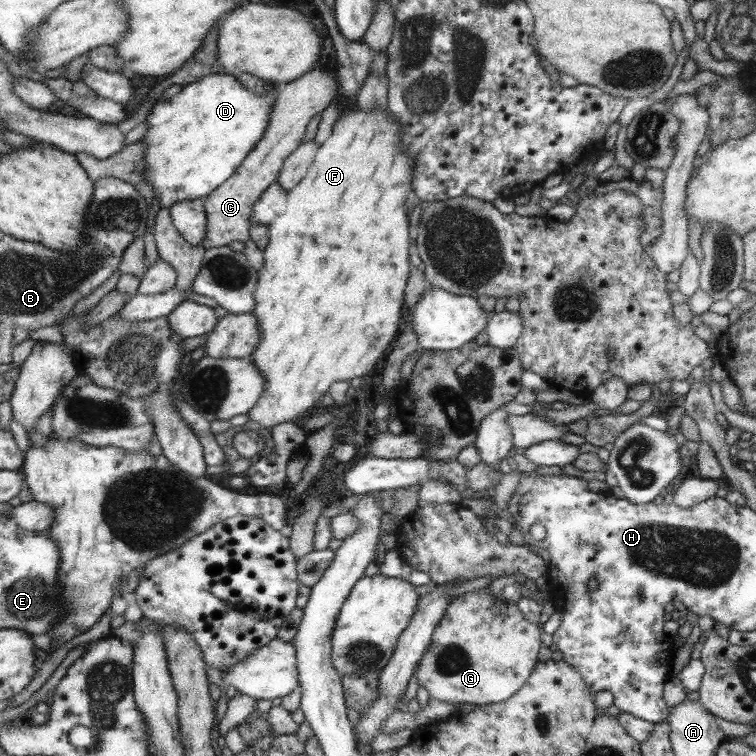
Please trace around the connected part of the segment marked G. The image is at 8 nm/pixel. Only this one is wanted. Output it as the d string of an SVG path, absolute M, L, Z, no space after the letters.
M487 587L462 593L450 600L441 622L434 628L429 647L418 660L415 680L433 700L453 705L475 703L475 706L503 702L526 683L538 663L537 650L541 646L539 634L541 630L519 614L515 603L493 597Z

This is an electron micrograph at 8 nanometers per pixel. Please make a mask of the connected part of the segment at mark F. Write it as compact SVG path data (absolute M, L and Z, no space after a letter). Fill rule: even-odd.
M352 104L334 122L331 134L318 145L313 163L309 165L306 175L299 181L299 184L287 191L286 208L276 216L266 227L268 228L268 243L263 252L263 268L259 270L258 287L254 289L254 311L251 313L258 322L257 348L249 356L249 361L255 364L265 380L265 388L259 396L257 403L247 411L248 420L257 422L261 428L271 430L273 426L281 422L299 422L309 416L309 410L313 408L315 400L319 400L333 382L339 380L351 380L359 378L373 368L381 352L387 348L389 340L393 338L393 332L397 330L397 320L399 320L399 308L403 304L403 290L409 272L409 262L407 262L407 214L405 214L405 198L411 190L409 180L413 177L413 158L401 152L399 148L399 124L395 122L395 116L389 112L363 112L361 108Z

